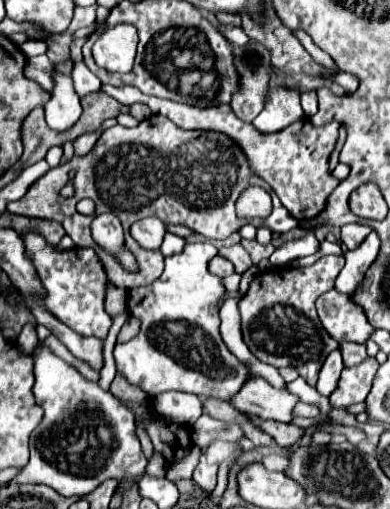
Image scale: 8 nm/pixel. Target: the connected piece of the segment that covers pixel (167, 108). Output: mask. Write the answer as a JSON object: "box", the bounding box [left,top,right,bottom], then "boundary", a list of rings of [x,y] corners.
{"box":[102,84,340,222],"boundary":[[[104,84],[102,90],[106,94],[110,94],[112,98],[118,98],[118,102],[122,102],[122,104],[144,102],[150,106],[152,114],[162,114],[162,116],[170,118],[182,130],[214,130],[214,132],[219,131],[230,136],[230,138],[234,138],[234,142],[238,142],[238,146],[246,154],[246,158],[250,162],[250,170],[256,176],[264,178],[272,186],[272,190],[278,194],[278,198],[286,206],[286,210],[300,222],[314,218],[324,208],[328,194],[340,183],[338,179],[331,176],[329,170],[330,152],[336,144],[338,130],[340,130],[338,122],[330,122],[326,126],[314,128],[308,118],[300,118],[298,122],[290,124],[288,128],[284,128],[280,132],[262,134],[252,124],[236,118],[230,104],[208,106],[208,108],[178,104],[172,100],[142,94],[134,86]]]}

